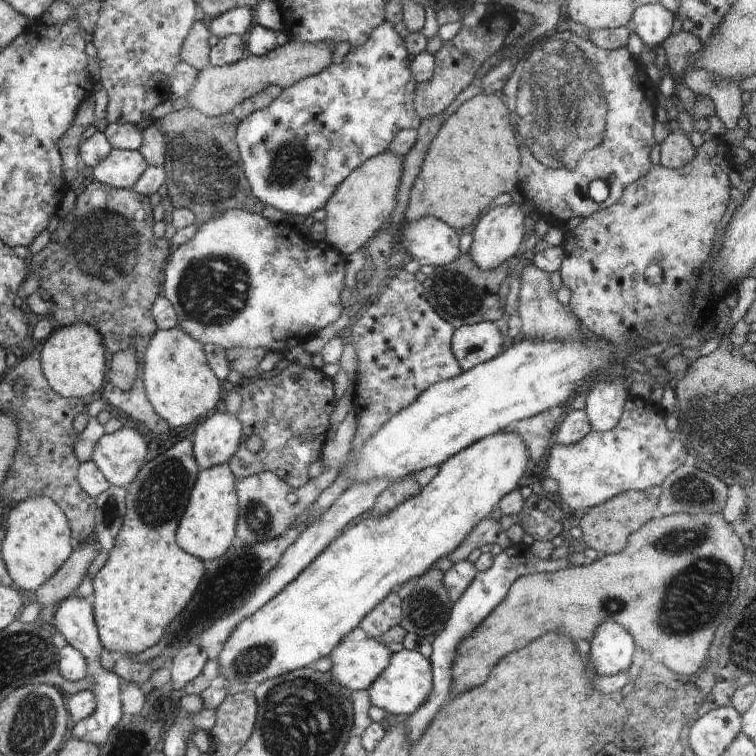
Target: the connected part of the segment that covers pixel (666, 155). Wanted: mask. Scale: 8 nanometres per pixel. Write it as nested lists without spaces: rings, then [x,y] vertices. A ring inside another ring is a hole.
[[[682,128],[674,130],[661,142],[661,165],[669,169],[684,168],[694,160],[696,149]]]

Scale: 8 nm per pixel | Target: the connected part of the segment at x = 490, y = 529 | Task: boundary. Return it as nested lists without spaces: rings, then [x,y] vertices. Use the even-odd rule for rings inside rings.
[[[488,516],[470,530],[470,534],[462,540],[462,544],[454,552],[450,552],[447,558],[452,562],[467,559],[472,550],[481,548],[484,544],[499,544],[503,549],[513,545],[506,532],[500,528],[500,523]]]

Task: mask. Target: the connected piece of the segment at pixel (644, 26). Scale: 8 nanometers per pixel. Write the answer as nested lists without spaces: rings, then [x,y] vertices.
[[[658,2],[638,5],[633,19],[636,34],[640,36],[643,44],[656,46],[656,44],[662,44],[672,34],[675,16]]]

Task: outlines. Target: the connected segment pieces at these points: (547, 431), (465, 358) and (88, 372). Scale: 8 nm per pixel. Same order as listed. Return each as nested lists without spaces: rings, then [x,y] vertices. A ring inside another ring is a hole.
[[[567,405],[557,406],[542,414],[515,422],[510,427],[510,430],[516,432],[526,442],[530,460],[540,460],[548,450],[548,446],[551,446],[552,434],[556,432],[556,426],[559,426],[568,416],[569,411],[570,407]]]
[[[484,321],[454,329],[451,349],[460,368],[467,371],[498,356],[508,342],[508,338],[501,334],[494,321]]]
[[[90,324],[64,325],[52,332],[41,350],[41,368],[54,392],[66,398],[83,399],[100,390],[106,376],[106,356],[102,338]]]

